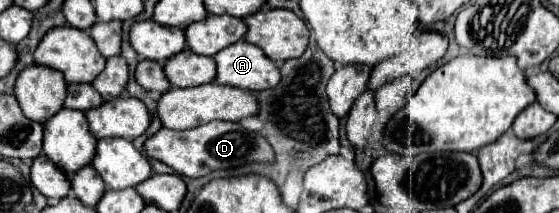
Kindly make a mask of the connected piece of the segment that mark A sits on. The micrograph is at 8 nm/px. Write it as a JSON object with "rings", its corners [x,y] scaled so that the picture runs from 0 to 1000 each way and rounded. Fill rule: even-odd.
{"rings":[[[429,188],[383,263],[390,300],[386,385],[451,432],[490,413],[501,376],[501,329],[454,207]]]}

